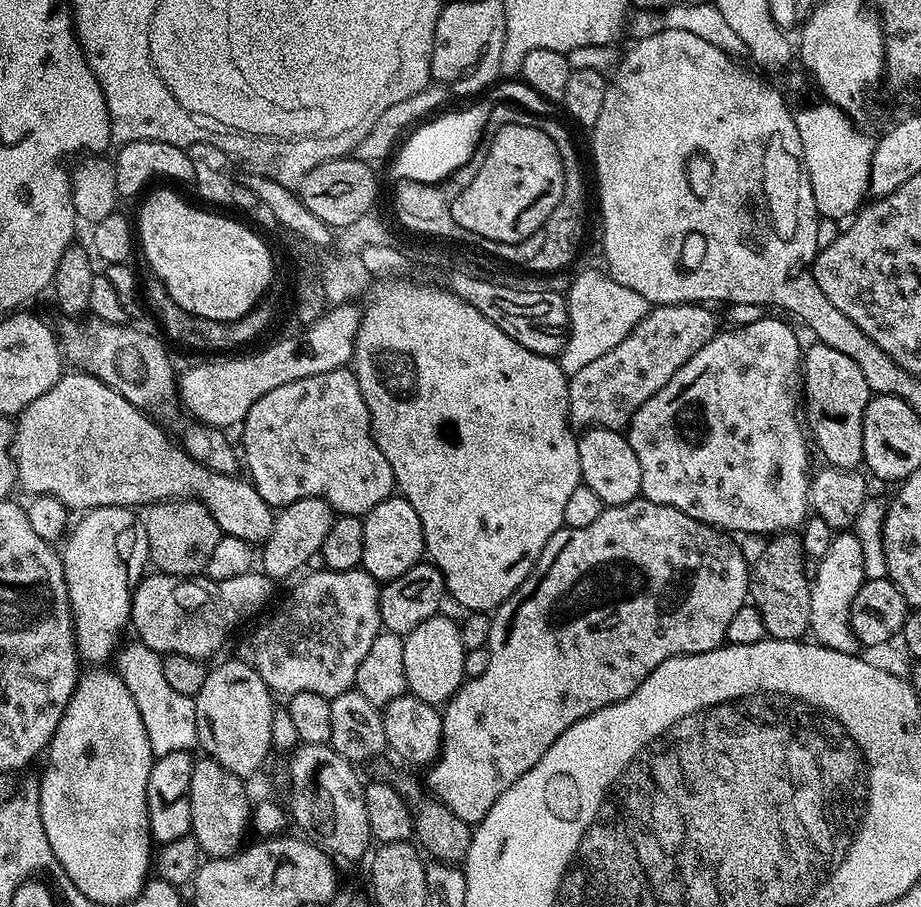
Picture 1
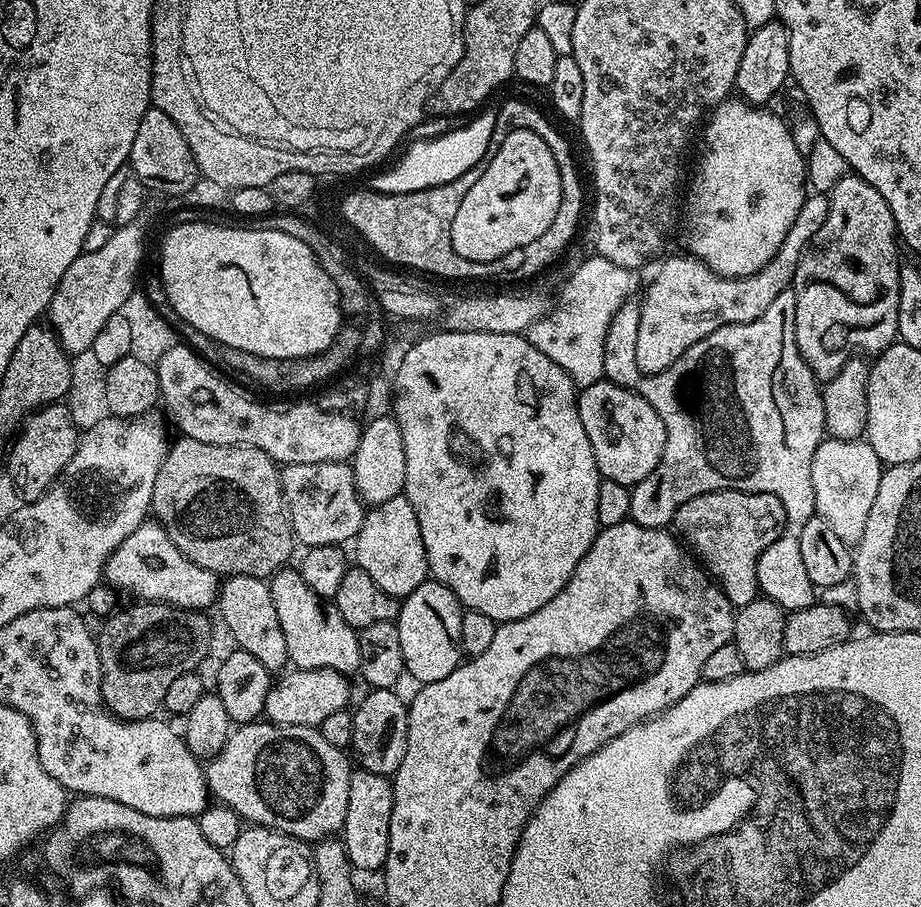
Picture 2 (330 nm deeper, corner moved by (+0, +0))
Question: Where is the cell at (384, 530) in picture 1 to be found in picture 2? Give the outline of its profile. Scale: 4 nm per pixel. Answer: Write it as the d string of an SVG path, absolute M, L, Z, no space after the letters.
M402 494L390 498L390 502L373 504L365 511L354 547L355 563L366 570L366 574L370 574L370 578L374 578L374 582L386 590L386 594L403 598L429 579L428 559L422 546L422 530L418 530L418 514L414 514L414 506L410 506Z

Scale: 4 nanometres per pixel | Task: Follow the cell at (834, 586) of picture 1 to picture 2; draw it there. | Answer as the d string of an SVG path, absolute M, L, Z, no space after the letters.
M867 439L859 440L821 440L818 450L814 450L812 481L814 482L814 502L816 515L842 538L842 542L854 546L866 530L866 518L874 498L878 494L878 482L882 471L882 461L868 445Z

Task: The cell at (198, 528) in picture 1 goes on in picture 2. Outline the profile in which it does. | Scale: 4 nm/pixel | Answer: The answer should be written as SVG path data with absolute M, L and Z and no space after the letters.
M181 435L179 439L171 441L168 452L164 456L162 466L158 470L158 478L154 478L154 494L152 495L150 512L156 523L163 526L166 534L170 534L170 542L174 542L174 546L178 546L178 550L182 550L182 554L186 554L186 558L190 558L190 562L194 562L206 570L215 572L221 578L253 576L254 578L263 580L275 576L281 568L285 567L291 561L288 559L292 556L292 544L294 545L292 524L288 520L288 514L284 507L284 495L280 489L280 468L276 461L257 448L247 448L246 446L238 446L237 444L198 442L194 438L185 435Z

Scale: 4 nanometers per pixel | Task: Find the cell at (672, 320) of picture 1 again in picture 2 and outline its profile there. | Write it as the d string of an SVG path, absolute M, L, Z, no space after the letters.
M809 195L802 210L798 210L798 218L794 218L794 226L790 226L790 234L786 234L786 242L782 242L778 254L749 276L720 276L691 254L665 255L644 292L644 300L639 301L638 342L634 342L634 362L638 362L638 370L644 374L658 374L674 366L674 362L678 362L694 342L702 342L706 334L714 334L714 330L727 324L754 322L754 318L766 314L766 306L770 306L782 290L792 288L800 260L825 222L827 210L827 195Z

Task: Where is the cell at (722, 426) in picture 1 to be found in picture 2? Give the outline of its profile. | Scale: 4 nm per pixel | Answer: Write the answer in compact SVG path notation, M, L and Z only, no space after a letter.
M792 288L782 290L766 314L754 318L754 322L745 324L727 324L714 334L706 334L702 342L694 342L674 366L658 374L644 374L634 362L634 342L638 342L639 303L630 298L610 318L610 328L606 330L606 351L602 366L604 379L623 388L637 392L662 418L666 428L666 446L658 466L642 482L632 488L630 498L630 518L638 526L667 529L673 523L675 512L684 502L696 495L710 491L732 489L734 491L765 492L780 498L785 506L786 518L782 547L784 560L761 558L757 562L757 582L759 591L767 599L773 600L785 613L802 610L814 602L814 586L806 566L802 566L802 526L816 515L814 502L814 482L812 481L812 463L814 450L818 450L821 440L825 439L824 407L820 397L822 388L810 366L798 350L794 334L794 306L796 293Z

